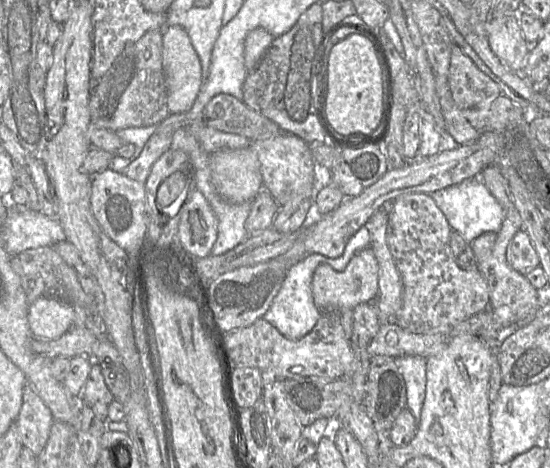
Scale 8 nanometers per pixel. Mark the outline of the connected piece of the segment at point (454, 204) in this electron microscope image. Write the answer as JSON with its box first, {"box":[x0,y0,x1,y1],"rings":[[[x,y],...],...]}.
{"box":[430,178,505,244],"rings":[[[472,178],[430,194],[445,215],[450,228],[469,244],[485,232],[498,233],[505,220],[505,210],[481,179]]]}

